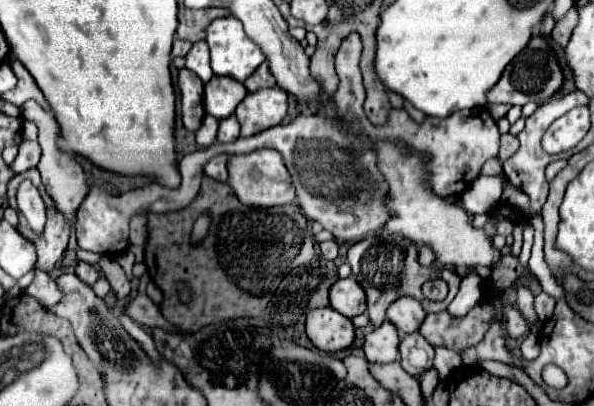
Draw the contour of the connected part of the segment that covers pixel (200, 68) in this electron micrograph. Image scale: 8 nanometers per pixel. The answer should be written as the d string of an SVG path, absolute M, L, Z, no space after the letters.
M205 40L201 42L195 42L193 48L189 50L187 54L187 64L185 64L191 72L195 72L203 82L211 80L213 76L213 70L209 66L209 46Z

